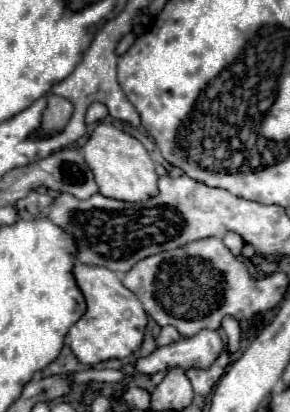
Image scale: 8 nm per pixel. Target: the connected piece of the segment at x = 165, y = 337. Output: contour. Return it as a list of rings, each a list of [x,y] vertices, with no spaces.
[[[166,325],[166,327],[162,327],[162,333],[160,333],[160,337],[156,339],[156,345],[160,347],[160,345],[168,345],[168,343],[172,343],[172,341],[178,341],[180,339],[180,333],[176,331],[176,329],[172,329],[170,325]]]

